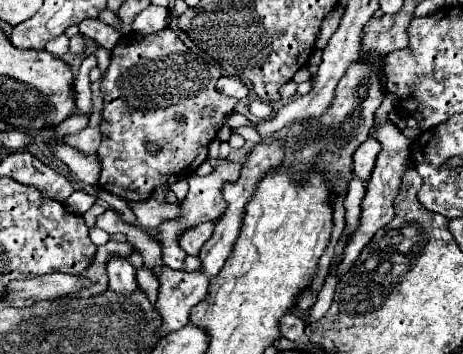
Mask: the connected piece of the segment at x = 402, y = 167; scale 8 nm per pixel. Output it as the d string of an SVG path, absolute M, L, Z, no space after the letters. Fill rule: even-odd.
M386 122L386 124L380 124L376 130L370 132L380 144L382 144L382 150L378 154L378 160L376 160L376 166L374 166L374 172L368 180L368 190L366 190L366 196L362 200L362 216L360 216L360 222L358 222L358 228L354 230L354 234L350 234L350 240L344 248L344 254L342 254L342 260L338 264L338 272L336 276L342 278L342 274L350 268L350 264L358 258L358 254L362 252L362 248L372 240L374 232L378 228L384 228L392 216L394 216L394 208L392 208L392 200L394 196L398 194L398 188L400 188L400 180L404 176L404 172L408 170L406 166L406 160L408 160L408 154L410 154L410 140L392 124L392 122Z

